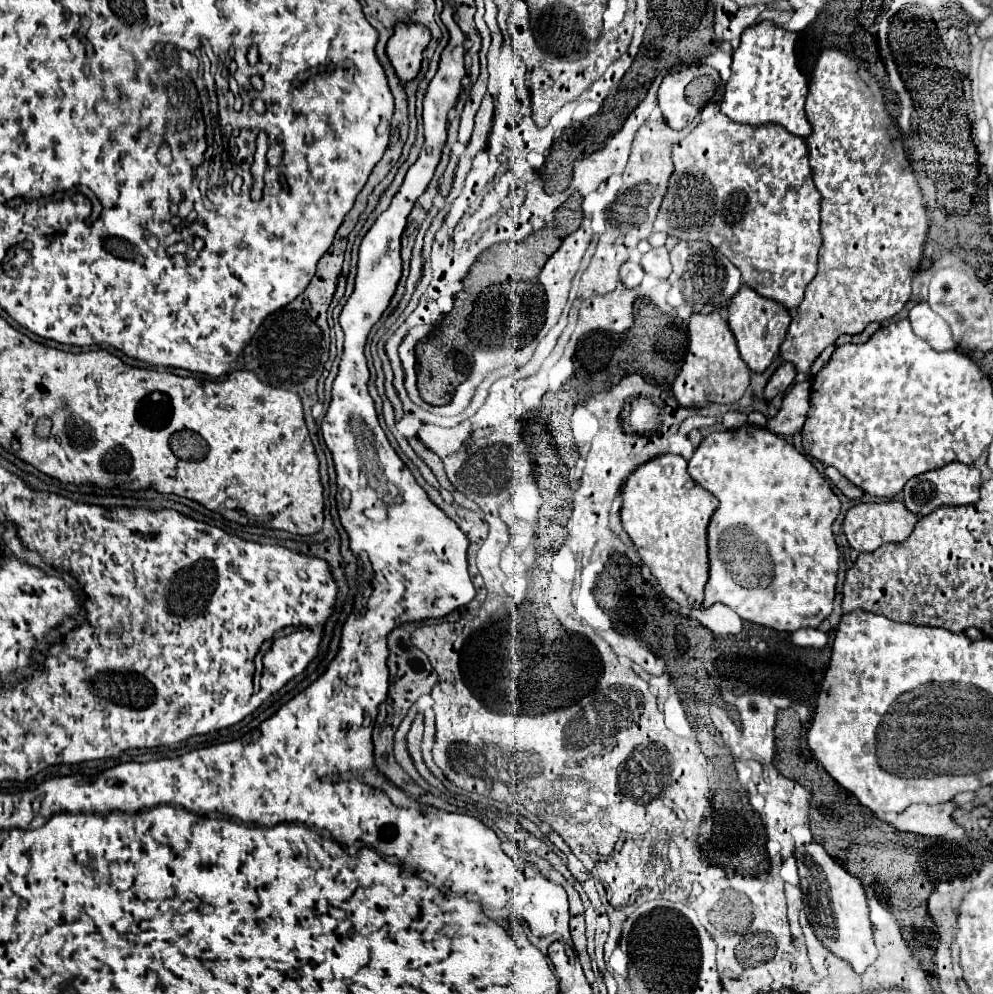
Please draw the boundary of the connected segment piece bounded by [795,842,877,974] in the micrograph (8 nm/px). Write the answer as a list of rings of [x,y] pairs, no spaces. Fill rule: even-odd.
[[[809,842],[809,844],[803,844],[795,852],[801,890],[807,904],[805,912],[819,940],[831,952],[849,960],[855,972],[863,974],[865,968],[877,958],[865,892],[863,892],[861,882],[855,876],[851,876],[847,870],[843,870],[843,866],[839,866],[825,850],[821,852],[821,848],[823,846],[817,842]]]

